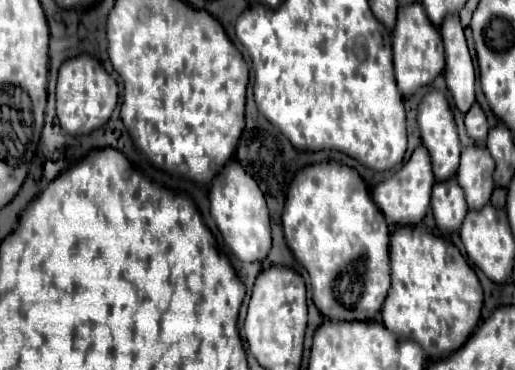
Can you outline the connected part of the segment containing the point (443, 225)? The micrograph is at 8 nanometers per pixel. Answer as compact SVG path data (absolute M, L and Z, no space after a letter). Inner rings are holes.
M457 178L433 186L431 208L433 208L437 228L443 236L449 236L461 228L463 218L467 214L467 204L461 186L457 184Z

